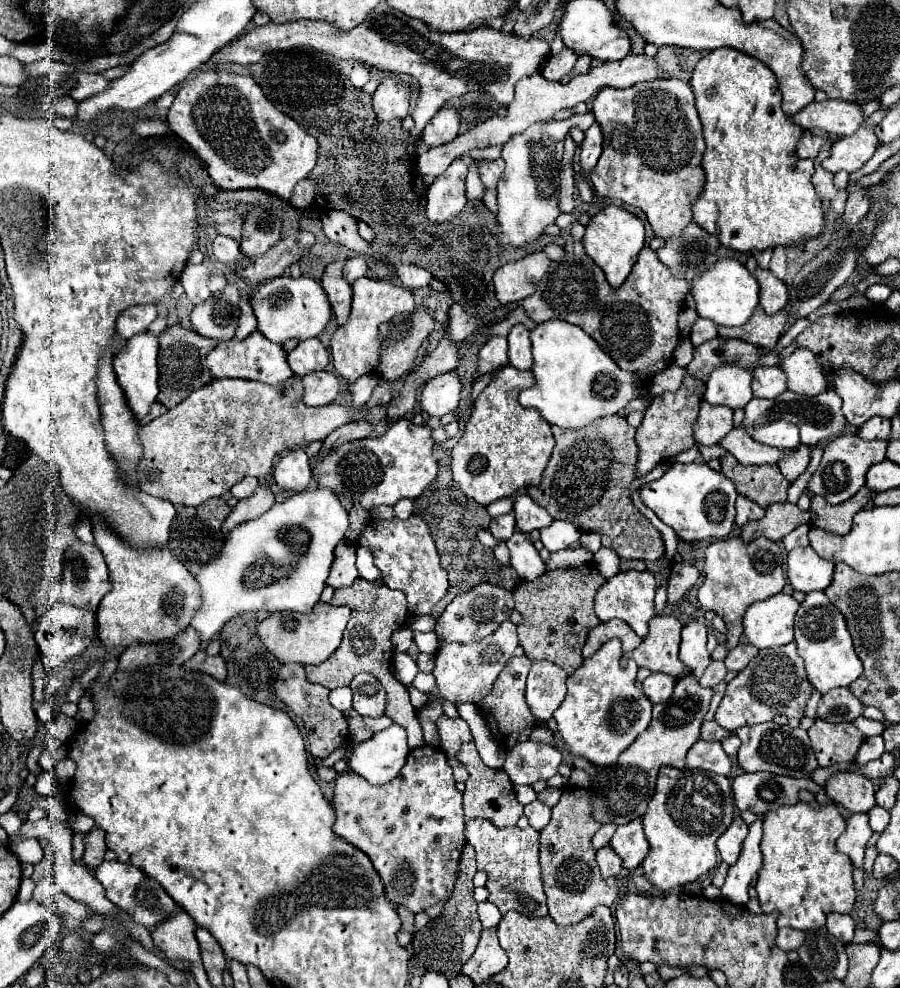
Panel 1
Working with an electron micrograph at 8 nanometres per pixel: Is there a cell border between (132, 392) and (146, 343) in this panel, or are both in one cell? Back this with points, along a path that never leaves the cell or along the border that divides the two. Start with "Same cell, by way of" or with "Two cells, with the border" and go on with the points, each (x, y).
Same cell, by way of (136, 350)

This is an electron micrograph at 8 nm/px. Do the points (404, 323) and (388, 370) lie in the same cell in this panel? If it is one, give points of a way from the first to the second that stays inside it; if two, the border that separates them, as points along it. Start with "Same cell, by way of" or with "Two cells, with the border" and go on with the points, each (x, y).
Same cell, by way of (392, 346)

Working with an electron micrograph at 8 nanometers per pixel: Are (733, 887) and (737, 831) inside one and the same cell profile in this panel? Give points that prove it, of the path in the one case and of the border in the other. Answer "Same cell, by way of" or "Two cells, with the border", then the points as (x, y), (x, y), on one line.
Two cells, with the border (729, 866), (734, 865), (738, 860), (740, 851), (742, 851), (742, 845), (748, 834), (749, 826)

